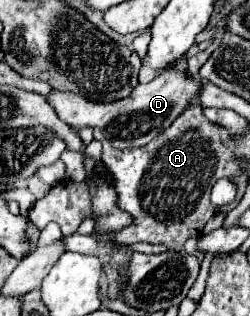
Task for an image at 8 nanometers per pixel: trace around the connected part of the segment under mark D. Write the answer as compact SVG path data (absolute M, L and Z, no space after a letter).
M169 69L157 75L147 85L137 85L127 99L117 103L89 103L81 95L73 91L57 91L51 89L47 101L59 115L59 119L75 129L79 127L99 127L109 143L117 149L127 147L141 147L155 139L161 131L165 131L189 105L197 103L197 95L203 87L203 81L193 79L187 75L185 69Z

